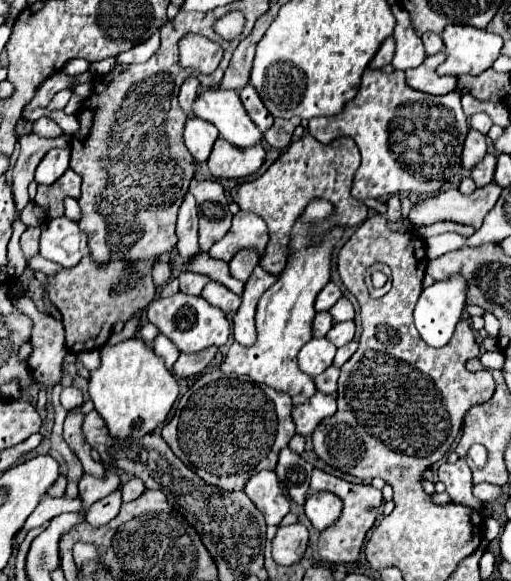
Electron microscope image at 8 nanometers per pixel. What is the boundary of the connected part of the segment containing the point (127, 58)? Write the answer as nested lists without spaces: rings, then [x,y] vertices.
[[[157,29],[147,41],[143,41],[143,43],[131,47],[131,49],[125,51],[125,53],[119,53],[119,55],[117,55],[117,63],[119,63],[119,65],[121,65],[121,63],[145,63],[157,49],[159,49],[159,29]]]

